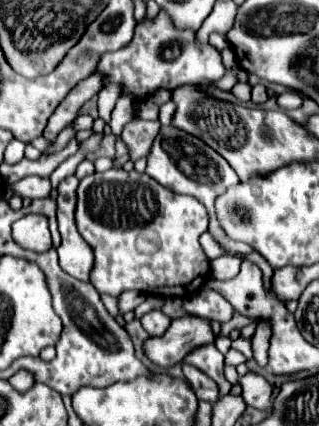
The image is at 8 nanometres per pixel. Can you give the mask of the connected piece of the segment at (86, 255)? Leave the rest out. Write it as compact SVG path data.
M67 176L59 184L57 196L57 220L61 232L61 246L57 248L59 266L81 282L89 282L89 272L93 268L93 250L79 236L75 226L75 190L79 180L75 176Z

